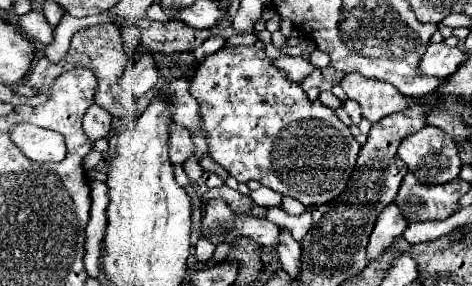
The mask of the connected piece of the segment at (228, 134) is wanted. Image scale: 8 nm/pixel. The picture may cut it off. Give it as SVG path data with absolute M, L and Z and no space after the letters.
M222 47L198 63L190 81L190 93L200 105L208 155L236 181L248 183L256 179L280 195L292 195L306 207L328 203L344 191L360 151L358 141L332 109L320 101L310 101L304 89L288 81L284 71L276 69L264 51L256 47Z

